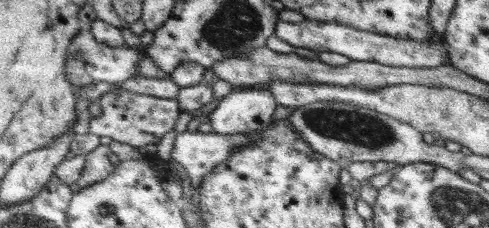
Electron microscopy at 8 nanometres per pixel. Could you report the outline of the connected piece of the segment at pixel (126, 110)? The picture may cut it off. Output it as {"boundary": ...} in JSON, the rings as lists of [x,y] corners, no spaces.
{"boundary":[[[113,87],[98,101],[101,113],[89,122],[89,131],[100,136],[108,136],[112,140],[129,144],[133,147],[145,144],[159,144],[161,138],[171,132],[181,116],[182,108],[178,100],[158,96],[139,94]]]}

